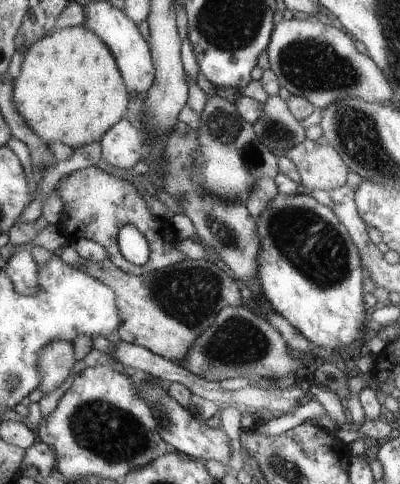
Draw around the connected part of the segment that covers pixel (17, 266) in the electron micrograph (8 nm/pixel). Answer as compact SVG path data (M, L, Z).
M16 245L16 251L6 263L4 269L12 288L24 296L32 296L39 289L39 268L32 258L32 245Z

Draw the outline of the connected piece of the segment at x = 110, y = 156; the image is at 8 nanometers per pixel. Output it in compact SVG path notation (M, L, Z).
M127 119L119 120L99 140L102 161L116 168L131 169L145 156L141 130Z

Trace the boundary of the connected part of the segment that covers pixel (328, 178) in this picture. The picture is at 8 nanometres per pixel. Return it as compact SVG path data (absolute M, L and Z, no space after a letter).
M305 138L302 142L294 145L294 148L287 150L285 155L296 165L299 172L299 183L305 192L309 193L314 189L331 191L347 184L348 167L343 163L342 157L332 145L323 146Z

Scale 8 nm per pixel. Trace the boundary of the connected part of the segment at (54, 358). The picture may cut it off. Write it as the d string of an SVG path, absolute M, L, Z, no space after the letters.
M56 339L44 345L39 352L37 367L41 381L37 388L42 394L54 392L62 382L66 382L76 364L74 347L70 341Z

